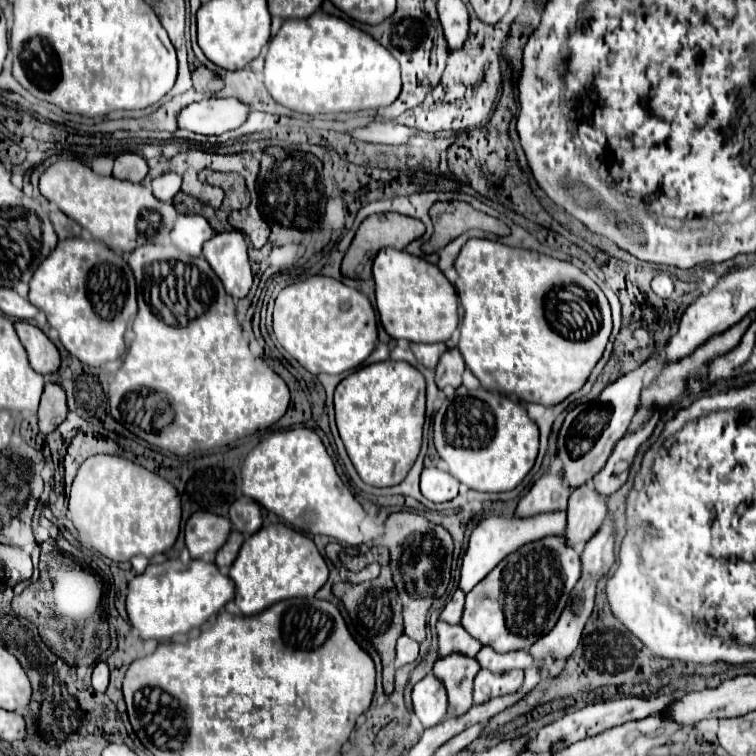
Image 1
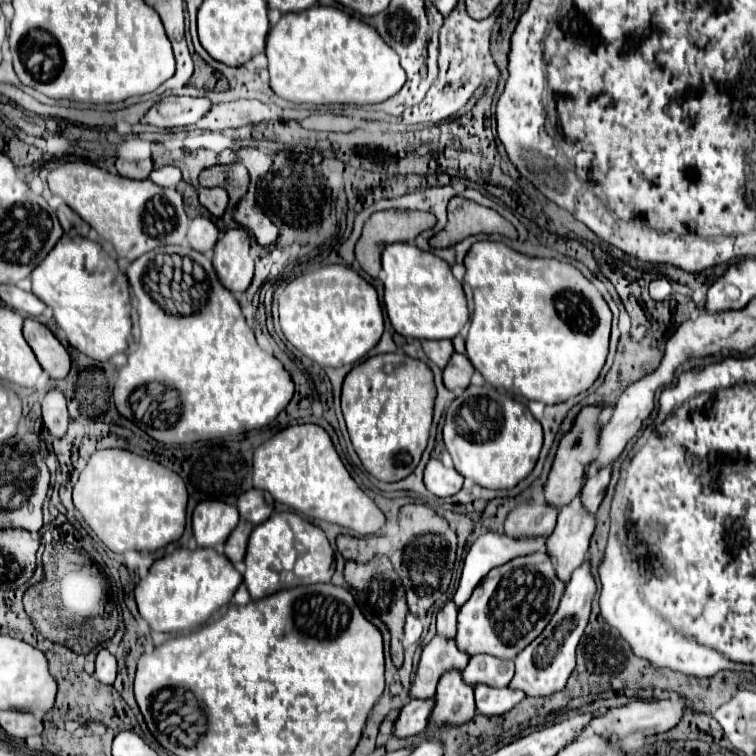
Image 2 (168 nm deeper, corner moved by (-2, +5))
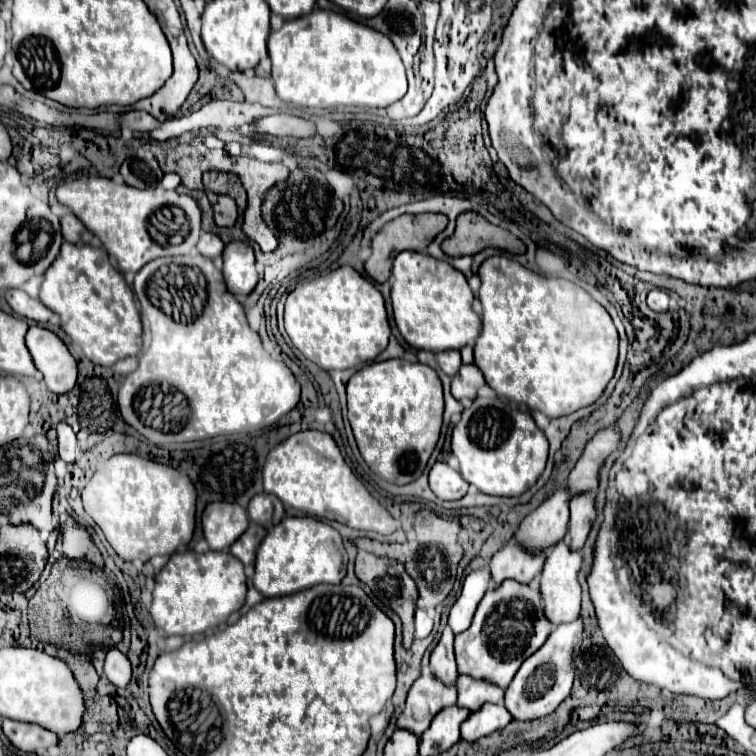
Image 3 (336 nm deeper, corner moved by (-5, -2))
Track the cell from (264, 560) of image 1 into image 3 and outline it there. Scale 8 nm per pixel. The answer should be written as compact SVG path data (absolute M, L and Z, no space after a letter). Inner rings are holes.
M284 516L262 540L256 556L254 586L264 596L294 594L316 584L340 584L344 566L342 536L326 522L310 516Z

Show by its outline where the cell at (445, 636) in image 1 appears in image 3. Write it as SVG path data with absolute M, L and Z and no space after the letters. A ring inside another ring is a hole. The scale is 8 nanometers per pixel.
M424 674L410 688L406 708L398 716L396 726L420 736L432 718L452 704L456 704L456 686L442 686L432 674Z

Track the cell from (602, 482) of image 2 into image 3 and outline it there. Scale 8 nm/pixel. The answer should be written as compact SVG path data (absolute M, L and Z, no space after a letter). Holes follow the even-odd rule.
M594 492L590 494L576 494L570 500L570 544L574 550L580 550L582 544L586 542L586 536L590 532L590 526L596 518L596 508L594 508Z

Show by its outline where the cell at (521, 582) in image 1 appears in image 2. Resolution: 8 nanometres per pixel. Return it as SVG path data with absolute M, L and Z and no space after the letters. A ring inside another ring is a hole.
M547 553L515 557L495 567L459 609L457 647L469 655L487 653L501 659L515 659L547 627L559 607L563 591L565 583L557 579L555 563Z

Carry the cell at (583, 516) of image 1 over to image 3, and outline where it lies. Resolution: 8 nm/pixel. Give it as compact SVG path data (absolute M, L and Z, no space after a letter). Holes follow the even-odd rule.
M568 538L558 542L546 558L542 578L540 578L540 594L544 598L544 614L548 622L552 622L552 626L574 622L580 614L580 584L576 578L580 564L582 564L582 556L580 552L570 552Z

